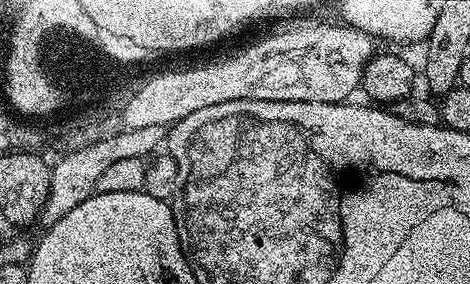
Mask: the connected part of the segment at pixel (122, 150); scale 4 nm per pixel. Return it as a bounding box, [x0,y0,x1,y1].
[40,126,167,226]

